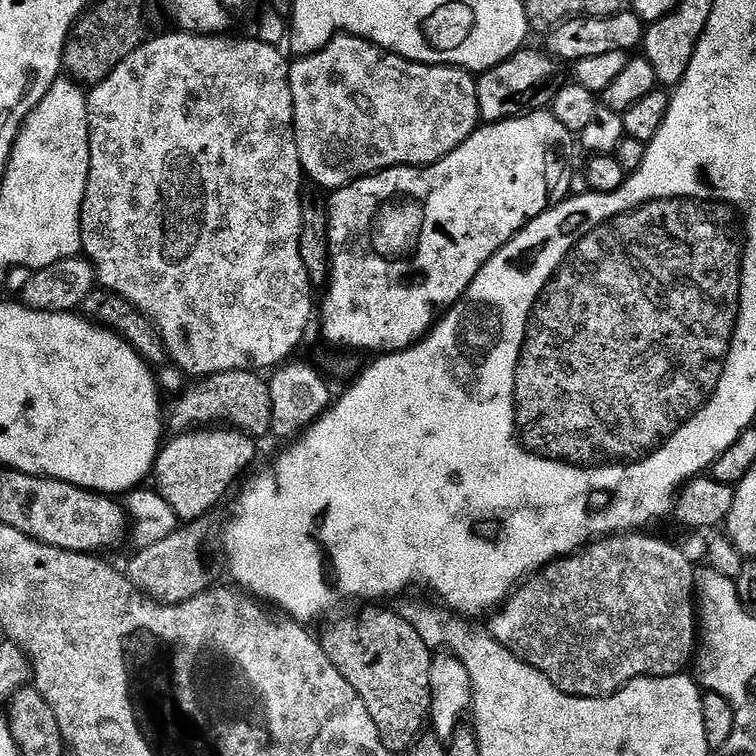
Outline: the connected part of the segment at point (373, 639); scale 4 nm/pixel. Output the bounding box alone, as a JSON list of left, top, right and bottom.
[324,606,434,754]

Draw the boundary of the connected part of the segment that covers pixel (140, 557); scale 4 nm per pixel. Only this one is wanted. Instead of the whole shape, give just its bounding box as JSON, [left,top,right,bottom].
[126,532,204,604]

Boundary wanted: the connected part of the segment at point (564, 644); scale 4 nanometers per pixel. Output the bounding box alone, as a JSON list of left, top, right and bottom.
[490,534,698,699]

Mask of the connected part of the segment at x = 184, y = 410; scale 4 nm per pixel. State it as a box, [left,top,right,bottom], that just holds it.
[167,368,272,438]

